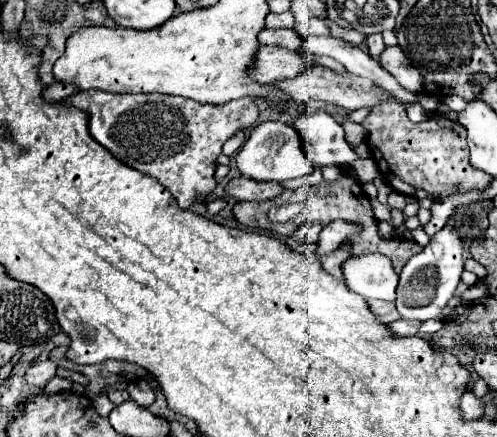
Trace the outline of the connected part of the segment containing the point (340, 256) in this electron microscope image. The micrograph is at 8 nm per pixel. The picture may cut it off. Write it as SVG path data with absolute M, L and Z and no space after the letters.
M344 241L338 247L338 249L332 252L332 254L326 254L326 256L322 256L322 258L320 258L324 272L328 272L328 274L334 274L338 282L344 282L344 276L342 276L342 270L340 270L340 266L342 266L342 263L349 256L350 244L348 244L348 241Z

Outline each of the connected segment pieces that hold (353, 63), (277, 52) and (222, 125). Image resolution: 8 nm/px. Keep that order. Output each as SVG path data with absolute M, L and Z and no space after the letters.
M310 36L304 40L302 46L310 54L324 54L324 56L338 60L348 72L352 72L356 76L372 78L372 82L376 82L376 86L380 86L382 90L388 90L388 94L392 94L392 98L400 100L402 104L416 104L418 102L418 96L404 90L396 82L396 78L392 78L392 74L388 74L372 56L368 56L360 48L350 46L348 42L344 42L340 38Z
M260 46L252 66L248 66L248 76L254 78L254 82L270 84L280 78L294 78L314 64L314 58L304 58L292 50L278 46Z
M78 90L76 94L62 100L64 106L74 106L88 114L90 136L102 144L114 158L122 164L156 178L162 186L170 190L170 194L178 200L182 210L194 202L198 194L210 194L216 188L214 170L216 158L222 154L222 144L232 138L240 128L250 128L258 120L258 108L252 98L244 96L232 102L224 102L220 106L204 106L200 102L192 102L190 98L168 96L168 94L112 94L102 90Z

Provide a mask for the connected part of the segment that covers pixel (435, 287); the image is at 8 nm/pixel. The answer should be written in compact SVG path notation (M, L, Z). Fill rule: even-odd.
M446 224L438 234L432 236L430 244L416 256L408 260L408 264L400 272L398 298L396 308L402 320L440 320L444 316L444 308L448 300L454 296L456 286L460 284L460 274L464 272L464 248L466 242L460 238L460 228Z

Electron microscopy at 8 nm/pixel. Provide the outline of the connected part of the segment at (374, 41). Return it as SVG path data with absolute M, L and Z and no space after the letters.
M368 34L368 36L366 36L366 44L368 44L370 54L372 54L374 58L378 58L380 50L386 48L386 44L384 44L384 40L382 40L382 34Z

